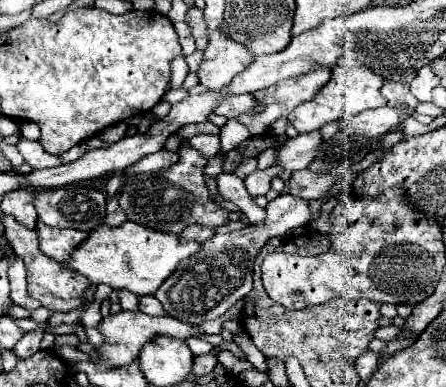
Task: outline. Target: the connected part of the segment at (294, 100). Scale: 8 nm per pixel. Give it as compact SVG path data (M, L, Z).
M317 66L315 70L277 82L275 86L263 88L259 92L255 92L255 100L261 102L265 106L263 114L243 114L243 118L239 118L239 122L243 122L249 132L253 136L263 136L267 134L271 122L279 120L279 118L287 118L287 114L307 102L311 96L315 96L315 92L319 90L319 86L325 86L327 80L331 76L331 70L327 66Z

